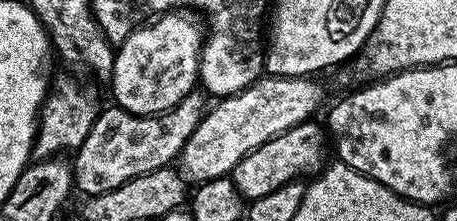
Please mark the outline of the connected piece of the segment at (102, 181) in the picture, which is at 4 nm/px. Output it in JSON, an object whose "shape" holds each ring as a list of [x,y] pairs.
{"shape":[[[195,90],[189,92],[176,107],[169,112],[159,112],[157,116],[141,116],[132,114],[128,110],[117,106],[103,107],[99,111],[92,130],[84,138],[84,142],[73,153],[72,171],[74,174],[74,188],[86,193],[87,197],[99,196],[108,190],[116,190],[116,186],[124,186],[132,178],[140,178],[140,174],[148,174],[152,170],[160,170],[173,165],[181,157],[182,147],[192,138],[196,126],[201,122],[207,111],[208,96],[205,91]]]}

